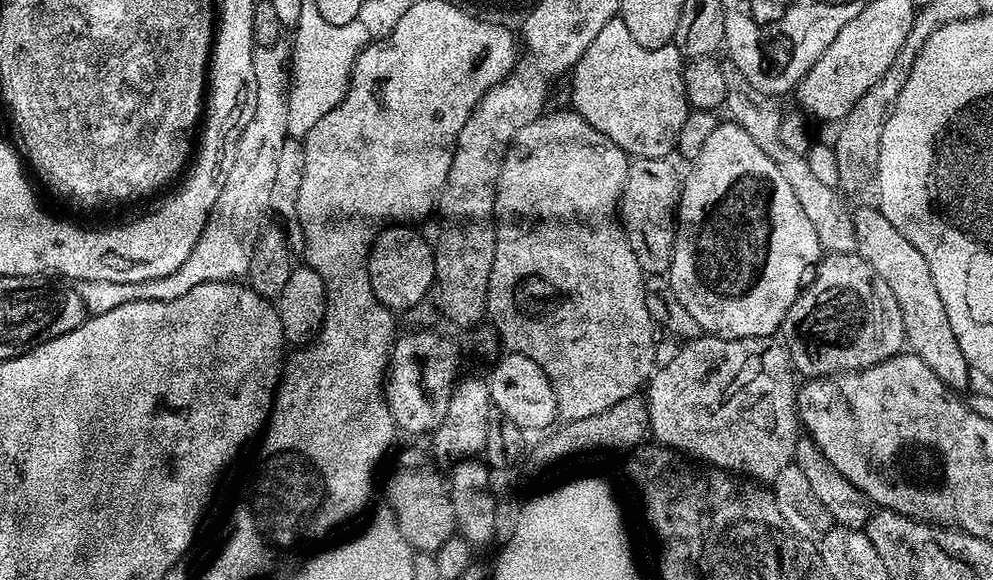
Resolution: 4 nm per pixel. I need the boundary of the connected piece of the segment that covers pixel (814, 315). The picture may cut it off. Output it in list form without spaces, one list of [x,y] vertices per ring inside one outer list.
[[[833,252],[821,259],[814,275],[807,281],[800,297],[790,306],[782,325],[783,335],[788,335],[786,347],[792,358],[795,371],[803,377],[813,374],[831,374],[837,370],[851,372],[877,364],[896,355],[905,347],[906,337],[902,322],[902,306],[890,288],[890,282],[878,270],[853,252]]]

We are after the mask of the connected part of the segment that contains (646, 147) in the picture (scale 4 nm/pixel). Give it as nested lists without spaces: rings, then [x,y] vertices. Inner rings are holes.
[[[619,18],[606,22],[579,61],[572,65],[572,104],[590,126],[614,138],[629,157],[673,155],[676,139],[690,105],[684,85],[684,66],[675,43],[661,48],[638,46]]]

